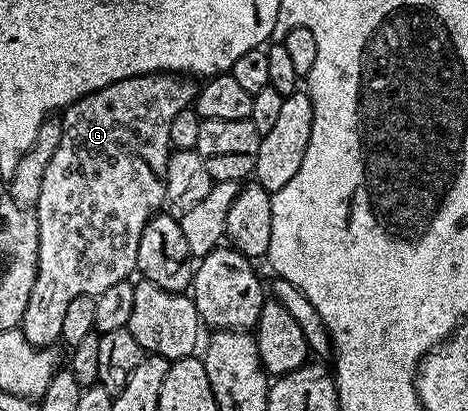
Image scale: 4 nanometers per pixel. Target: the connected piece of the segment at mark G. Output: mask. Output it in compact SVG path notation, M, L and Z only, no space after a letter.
M159 73L149 76L150 99L142 95L143 76L128 77L124 81L116 81L99 91L88 93L83 99L76 100L71 107L65 108L61 116L62 136L60 145L56 145L56 153L52 153L52 161L48 161L48 169L44 169L44 181L40 189L40 197L36 204L36 214L39 223L39 261L36 281L32 285L32 297L28 297L28 309L24 309L20 329L26 334L28 340L34 347L43 349L49 348L52 342L59 340L64 325L64 309L72 302L72 297L81 295L98 296L117 283L125 283L135 274L138 266L138 250L140 249L140 237L144 233L147 223L163 210L162 203L167 202L166 197L166 174L168 173L168 161L172 146L170 144L169 134L172 128L172 121L175 120L176 113L180 109L191 106L194 102L196 87L189 78L183 77L178 73Z

